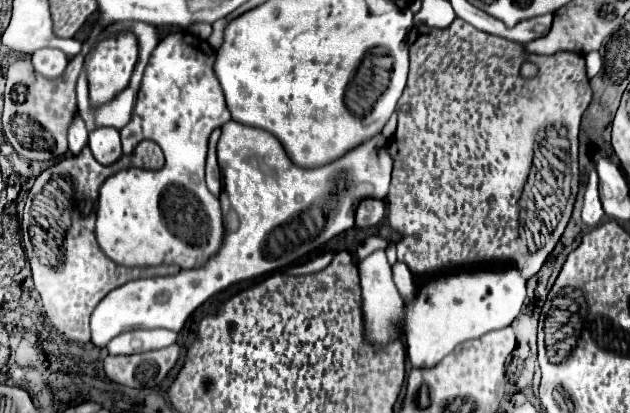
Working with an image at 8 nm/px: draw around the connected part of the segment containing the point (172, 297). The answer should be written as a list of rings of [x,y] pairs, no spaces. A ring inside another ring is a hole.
[[[229,120],[221,130],[217,158],[223,170],[219,200],[225,238],[219,252],[209,258],[205,266],[181,270],[175,276],[133,280],[109,292],[91,316],[91,342],[97,348],[103,348],[121,332],[137,328],[167,328],[179,332],[191,312],[213,294],[235,282],[281,270],[309,254],[313,248],[323,246],[321,240],[327,240],[327,234],[309,234],[299,226],[299,214],[307,212],[313,204],[331,208],[339,206],[337,212],[331,212],[331,224],[345,224],[345,218],[355,218],[355,208],[363,198],[387,196],[393,160],[387,152],[387,138],[383,134],[369,138],[335,162],[319,168],[299,168],[289,160],[281,142],[267,130],[245,126],[235,120]],[[341,172],[345,172],[345,180],[349,188],[353,188],[353,192],[343,190],[343,198],[331,196],[335,190],[335,178]]]

